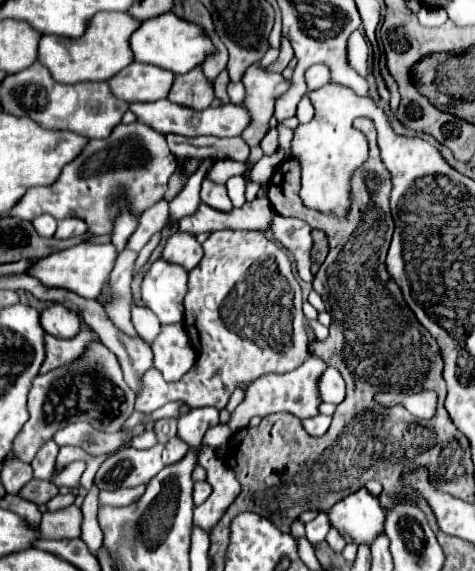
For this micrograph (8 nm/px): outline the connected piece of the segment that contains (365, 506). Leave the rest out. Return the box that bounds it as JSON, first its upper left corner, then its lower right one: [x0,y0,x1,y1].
[327,487,385,545]

